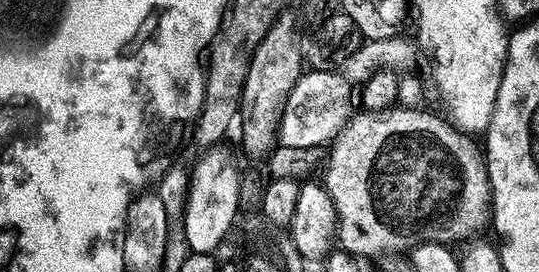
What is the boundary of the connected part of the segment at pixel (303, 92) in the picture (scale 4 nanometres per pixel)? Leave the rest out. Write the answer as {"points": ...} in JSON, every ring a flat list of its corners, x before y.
{"points":[[303,72,296,87,292,87,292,95,288,95,288,103,282,112,278,128,279,142,288,147,309,149,329,146,352,116,350,89,351,82,347,81,341,72]]}

